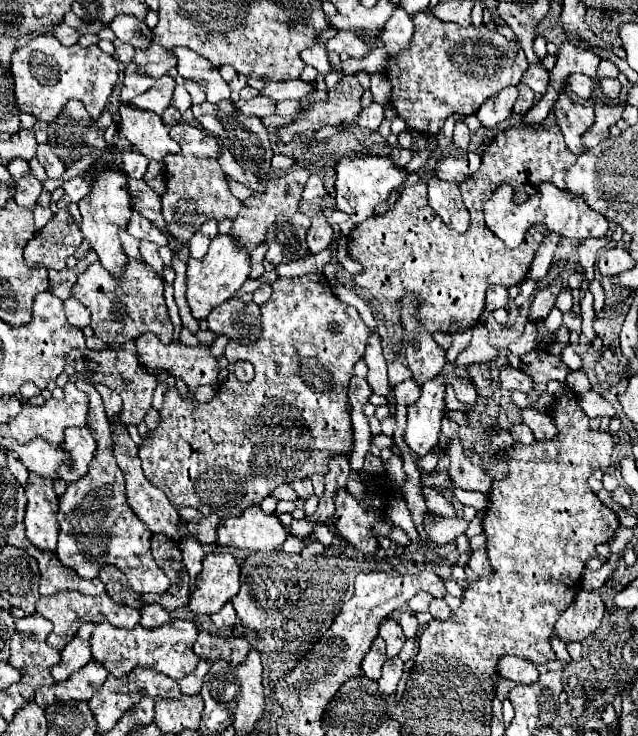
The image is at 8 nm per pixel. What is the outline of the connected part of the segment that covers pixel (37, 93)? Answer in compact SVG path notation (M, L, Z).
M41 35L27 41L27 45L11 55L11 75L15 79L13 93L19 111L31 113L45 123L53 123L61 115L65 103L77 99L85 105L91 119L97 121L117 83L119 65L97 45L89 49L81 49L79 45L63 47L55 37Z

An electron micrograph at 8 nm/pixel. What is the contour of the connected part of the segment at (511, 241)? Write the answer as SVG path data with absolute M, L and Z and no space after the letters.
M545 183L539 187L537 195L531 195L529 201L523 205L517 205L513 201L513 189L509 185L501 185L493 191L493 195L483 203L483 215L485 215L485 225L499 237L509 249L515 249L523 241L525 229L529 229L535 223L541 223L547 227L547 231L557 233L561 237L569 239L589 239L589 237L605 237L609 223L601 213L589 209L581 199L573 197L569 191L559 191L553 183Z

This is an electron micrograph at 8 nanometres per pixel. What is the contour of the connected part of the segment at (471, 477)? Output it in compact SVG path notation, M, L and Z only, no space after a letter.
M459 439L451 441L447 455L451 459L447 473L449 473L455 487L459 487L459 489L481 489L481 493L489 493L489 489L491 489L489 477L485 477L485 473L481 473L481 467L475 467L469 459L465 459L463 445Z

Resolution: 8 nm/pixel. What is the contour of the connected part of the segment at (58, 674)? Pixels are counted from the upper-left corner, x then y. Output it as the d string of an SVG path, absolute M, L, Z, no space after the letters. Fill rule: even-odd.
M81 625L81 629L75 633L73 641L61 651L61 663L51 669L51 675L55 681L65 681L71 673L79 671L91 661L91 649L89 649L89 637L95 625Z

